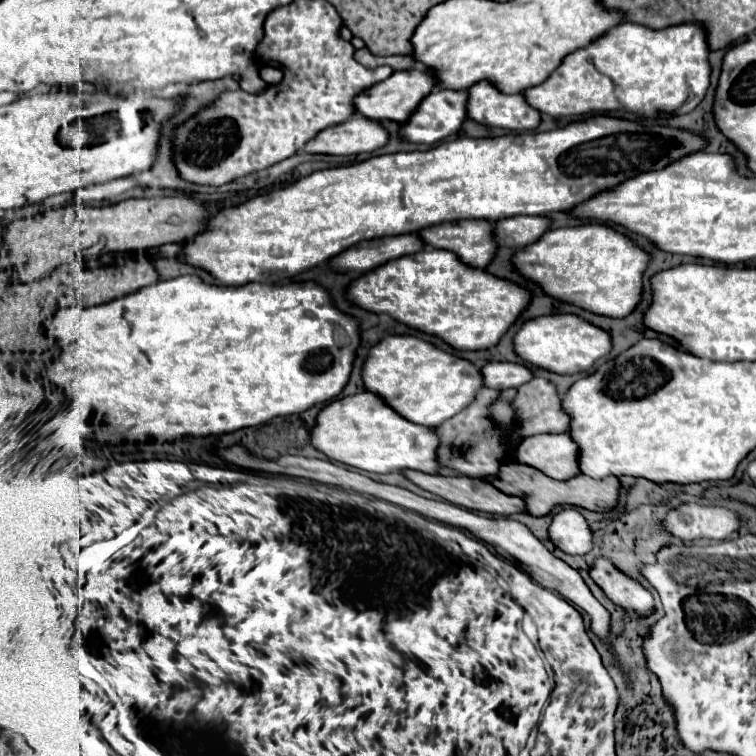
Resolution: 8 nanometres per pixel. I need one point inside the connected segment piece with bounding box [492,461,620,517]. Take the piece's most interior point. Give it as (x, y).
(541, 494)

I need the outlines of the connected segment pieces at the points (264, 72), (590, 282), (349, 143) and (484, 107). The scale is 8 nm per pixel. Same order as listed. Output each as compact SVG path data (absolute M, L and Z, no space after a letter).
M265 64L260 69L260 76L268 85L276 85L282 80L283 73L281 69Z
M584 223L546 231L534 245L514 253L512 267L538 285L548 297L576 305L594 315L626 317L640 303L642 273L650 255L634 245L624 233L604 223Z
M354 115L342 125L322 129L322 133L318 133L318 137L314 137L304 151L320 155L358 155L374 151L386 145L386 141L388 133L380 121Z
M480 81L468 89L468 119L486 127L502 127L510 131L532 131L540 123L540 113L526 105L518 95L504 95L492 83Z

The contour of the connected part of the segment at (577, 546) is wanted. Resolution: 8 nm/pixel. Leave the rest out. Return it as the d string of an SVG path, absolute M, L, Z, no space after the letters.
M562 509L548 525L548 541L568 555L584 555L592 549L592 531L578 509Z

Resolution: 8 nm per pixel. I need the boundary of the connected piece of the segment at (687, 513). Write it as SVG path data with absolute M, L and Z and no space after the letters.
M688 503L672 509L662 519L662 529L680 541L716 539L722 541L736 533L738 515L724 507L710 507L702 503Z

